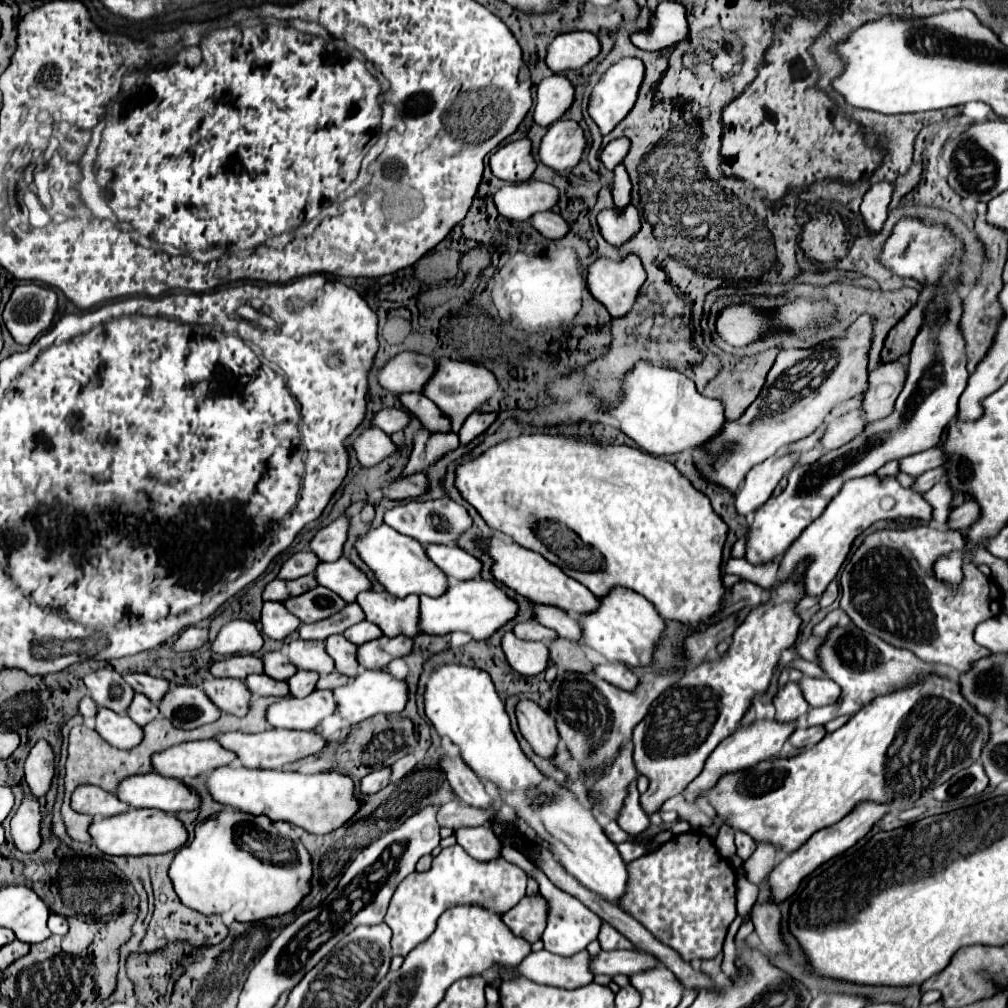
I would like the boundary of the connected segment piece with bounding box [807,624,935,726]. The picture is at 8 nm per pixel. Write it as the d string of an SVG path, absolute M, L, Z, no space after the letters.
M855 624L847 626L833 626L827 636L823 638L821 646L817 648L817 660L825 672L825 676L841 686L841 696L835 704L821 706L821 708L811 708L807 724L809 726L823 726L833 718L839 716L853 716L857 714L869 700L873 700L877 694L889 692L893 688L899 688L903 684L909 686L909 680L915 682L927 672L935 672L931 664L921 662L913 652L895 648L887 642L883 642L877 636L871 636L863 630L859 630Z

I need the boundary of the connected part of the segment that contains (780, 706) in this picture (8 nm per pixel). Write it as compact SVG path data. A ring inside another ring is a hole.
M789 682L783 690L779 690L773 698L773 704L777 708L777 714L775 714L777 722L795 722L803 718L809 710L809 704L795 682Z

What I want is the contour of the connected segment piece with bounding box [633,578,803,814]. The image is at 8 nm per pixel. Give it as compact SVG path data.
M797 578L777 584L769 594L769 602L757 606L745 622L737 626L727 652L689 670L651 704L645 718L635 726L635 766L651 780L647 792L641 794L641 806L647 814L657 812L667 798L677 796L687 788L705 766L707 756L721 740L739 728L739 722L753 700L767 690L781 652L791 648L797 638L801 618L795 612L795 602L801 596L803 586Z

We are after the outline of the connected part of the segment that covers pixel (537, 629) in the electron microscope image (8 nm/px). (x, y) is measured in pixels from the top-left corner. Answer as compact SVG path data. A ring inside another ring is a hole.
M527 620L527 622L515 624L513 634L515 634L517 638L523 638L523 640L553 640L553 638L555 638L555 632L553 632L553 630L541 626L541 624L535 622L535 620Z

